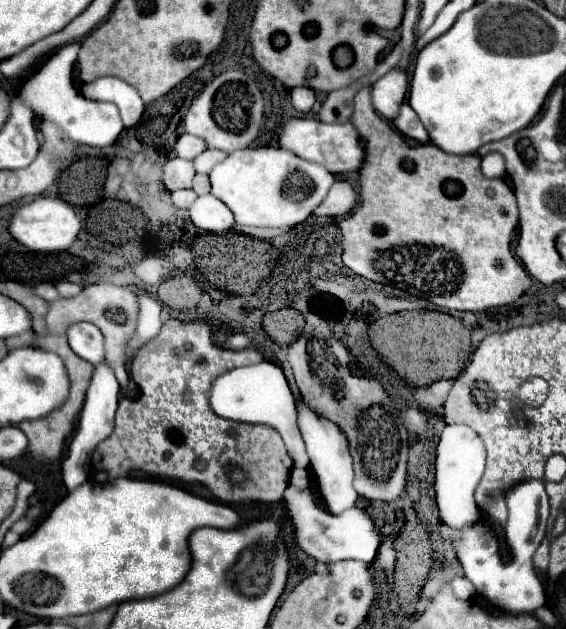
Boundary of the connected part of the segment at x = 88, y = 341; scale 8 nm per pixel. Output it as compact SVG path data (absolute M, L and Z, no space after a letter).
M76 322L68 328L68 344L80 358L97 365L105 359L102 332L90 322Z

